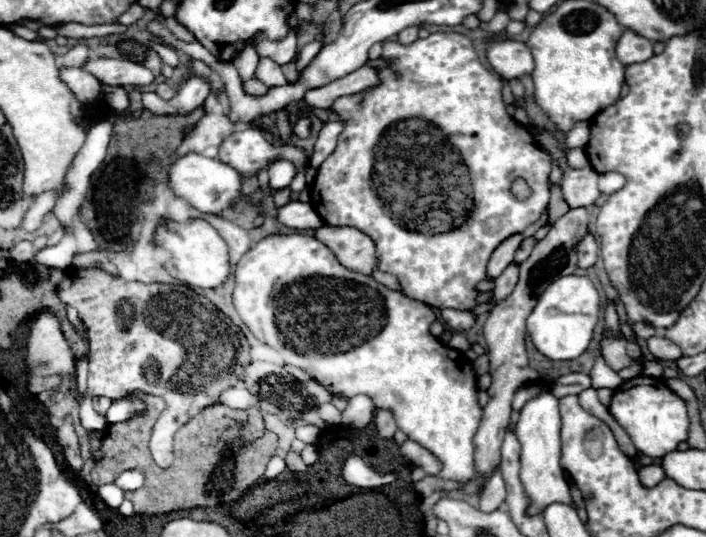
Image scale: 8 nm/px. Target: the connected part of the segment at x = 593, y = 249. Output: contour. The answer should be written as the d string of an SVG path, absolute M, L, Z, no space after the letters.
M586 234L582 238L582 242L578 244L578 258L580 258L580 262L578 262L580 268L594 266L596 258L598 258L598 244L596 244L596 240L594 240L592 234Z

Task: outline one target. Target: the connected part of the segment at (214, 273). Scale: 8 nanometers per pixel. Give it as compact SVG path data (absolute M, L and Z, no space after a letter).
M192 220L190 224L180 224L180 222L162 224L158 226L156 242L172 252L172 260L166 264L166 270L178 282L190 288L216 288L226 282L230 274L228 246L206 220Z

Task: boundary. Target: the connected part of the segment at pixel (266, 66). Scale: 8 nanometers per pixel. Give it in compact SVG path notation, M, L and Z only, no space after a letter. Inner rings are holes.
M260 58L258 62L258 68L256 68L256 74L254 74L258 80L262 80L266 86L284 86L288 84L284 74L282 74L282 68L270 60L270 58Z

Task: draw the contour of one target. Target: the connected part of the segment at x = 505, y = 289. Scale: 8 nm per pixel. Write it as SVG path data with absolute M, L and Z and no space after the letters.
M510 264L496 280L494 280L494 300L500 302L504 300L506 296L510 296L510 292L514 290L518 282L518 266L516 264Z

